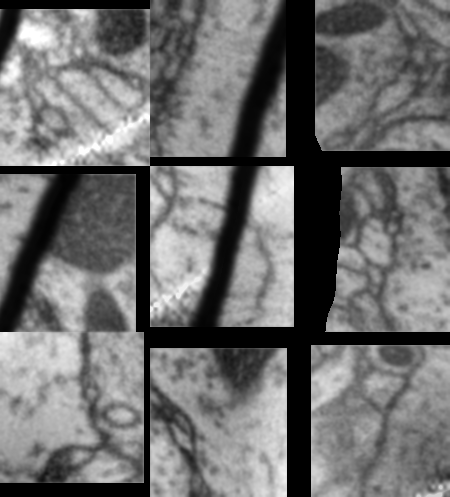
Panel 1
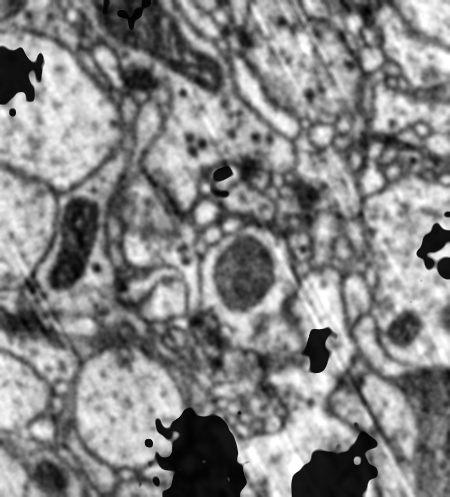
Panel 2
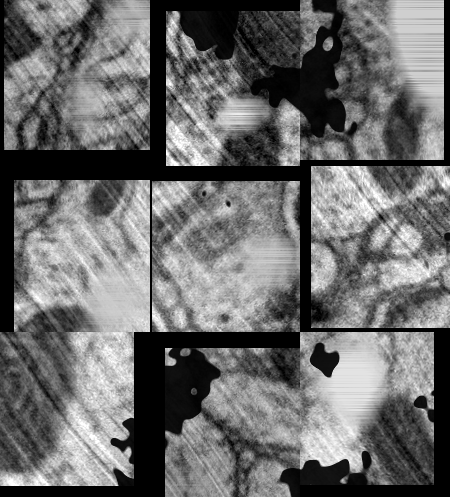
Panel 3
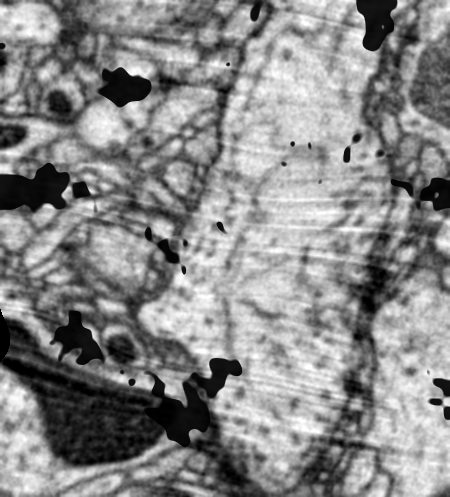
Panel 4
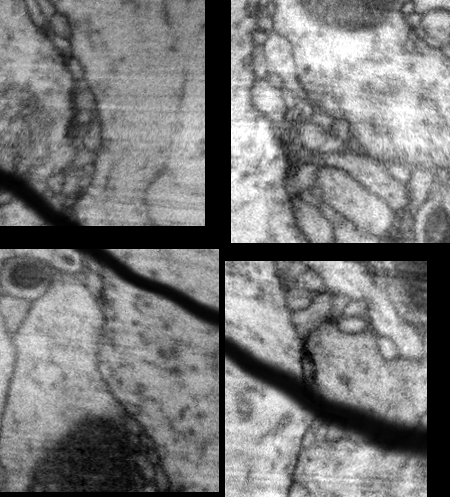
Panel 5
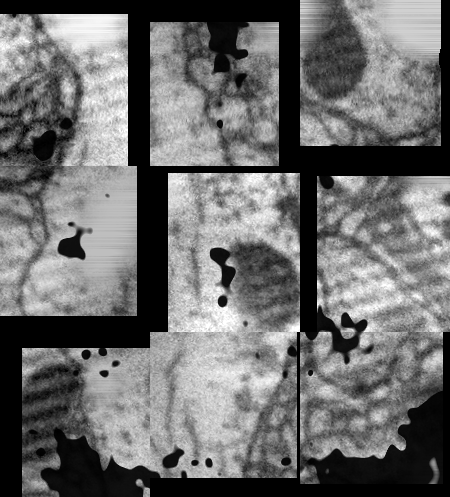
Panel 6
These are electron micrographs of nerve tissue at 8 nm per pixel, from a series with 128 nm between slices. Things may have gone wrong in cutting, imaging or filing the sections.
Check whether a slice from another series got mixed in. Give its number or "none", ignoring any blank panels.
2

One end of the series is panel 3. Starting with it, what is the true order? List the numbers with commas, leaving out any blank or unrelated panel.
3, 6, 1, 5, 4

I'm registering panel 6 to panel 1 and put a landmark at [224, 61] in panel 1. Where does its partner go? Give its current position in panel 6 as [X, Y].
[95, 142]

